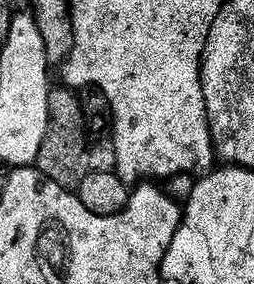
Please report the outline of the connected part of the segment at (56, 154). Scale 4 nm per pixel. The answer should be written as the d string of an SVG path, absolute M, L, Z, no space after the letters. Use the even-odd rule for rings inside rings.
M53 87L48 95L48 125L39 149L35 165L45 177L59 184L59 187L75 191L83 179L92 172L91 155L89 153L88 129L83 119L80 96L67 87Z

